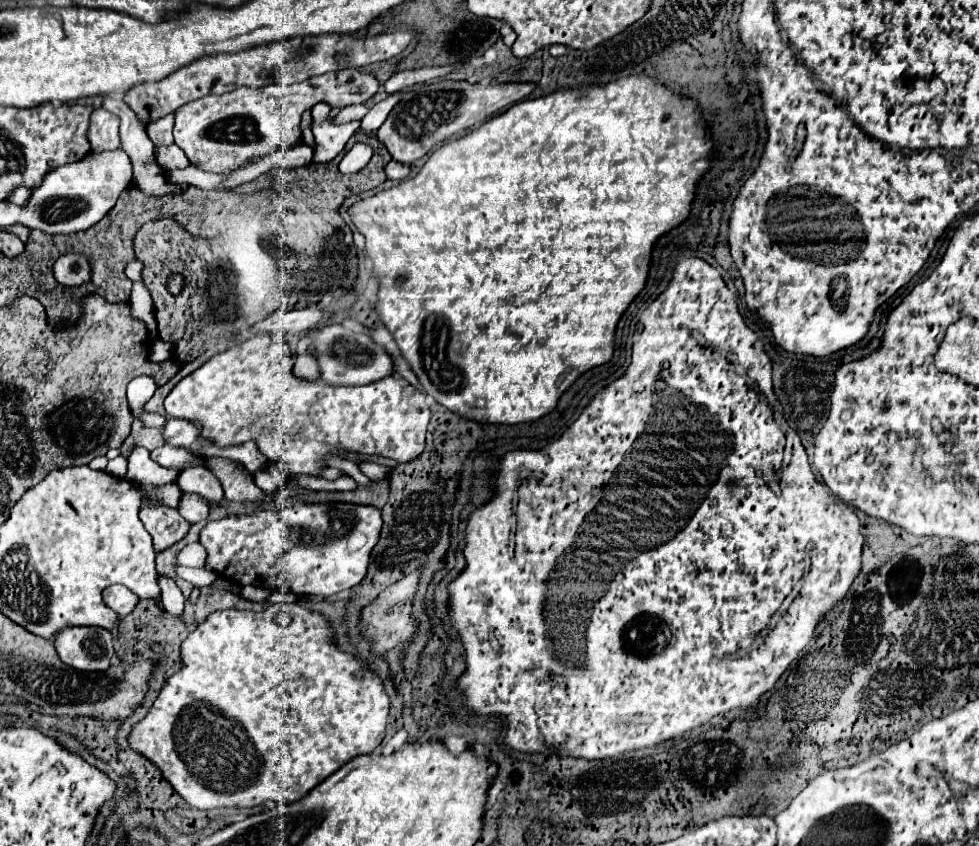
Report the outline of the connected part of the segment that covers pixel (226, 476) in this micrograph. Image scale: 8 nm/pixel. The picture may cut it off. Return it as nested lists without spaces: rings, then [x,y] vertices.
[[[210,456],[206,460],[212,474],[220,480],[226,500],[264,500],[264,492],[254,484],[252,474],[240,462],[220,456]]]

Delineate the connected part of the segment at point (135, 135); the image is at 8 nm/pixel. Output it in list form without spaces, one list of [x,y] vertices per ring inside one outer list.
[[[104,96],[102,108],[120,116],[119,134],[121,148],[124,148],[124,152],[130,156],[130,160],[132,160],[132,164],[134,164],[134,184],[136,184],[140,190],[144,190],[144,194],[164,196],[164,194],[168,194],[168,192],[176,192],[176,190],[184,190],[184,188],[186,188],[186,186],[170,184],[170,182],[164,178],[160,166],[156,164],[156,158],[154,158],[154,144],[152,144],[152,140],[150,140],[148,134],[146,134],[146,126],[140,122],[140,118],[136,118],[136,112],[130,110],[130,106],[126,106],[124,100],[116,100],[116,98]]]

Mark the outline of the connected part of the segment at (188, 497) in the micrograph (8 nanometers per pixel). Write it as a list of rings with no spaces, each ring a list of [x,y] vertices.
[[[183,492],[178,511],[188,522],[196,523],[208,518],[210,508],[199,494]]]

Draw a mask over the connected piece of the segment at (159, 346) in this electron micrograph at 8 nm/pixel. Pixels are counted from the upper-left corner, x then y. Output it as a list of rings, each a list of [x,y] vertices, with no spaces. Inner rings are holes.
[[[158,340],[152,344],[152,352],[150,352],[150,358],[152,362],[164,362],[172,356],[172,344],[164,342],[164,340]]]

